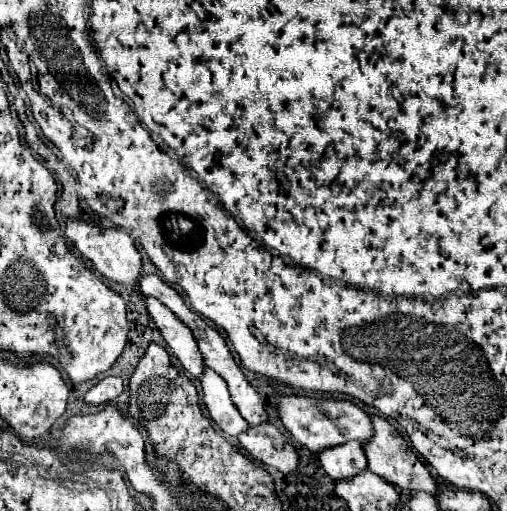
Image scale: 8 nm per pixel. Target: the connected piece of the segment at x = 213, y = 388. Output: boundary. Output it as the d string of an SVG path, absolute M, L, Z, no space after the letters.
M205 369L199 381L203 387L203 401L209 409L211 419L219 425L219 429L231 437L237 437L239 433L247 431L249 423L241 417L241 413L233 405L223 377L219 377L213 369Z

